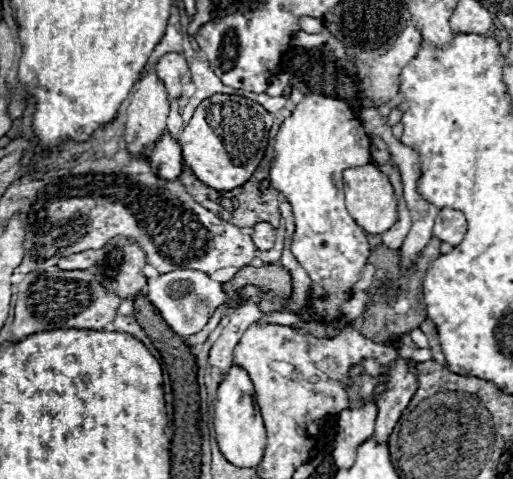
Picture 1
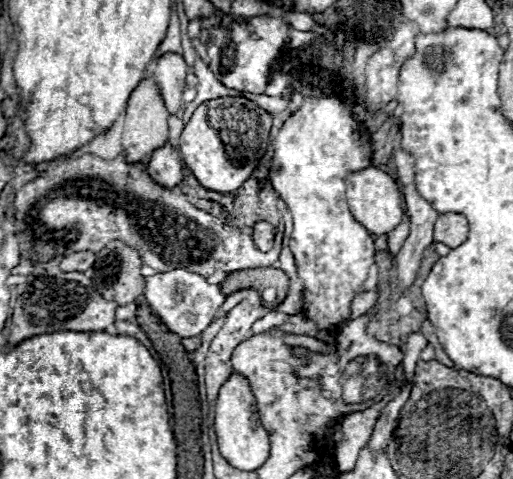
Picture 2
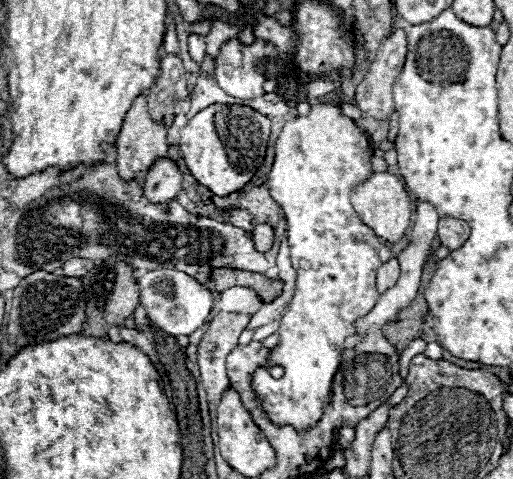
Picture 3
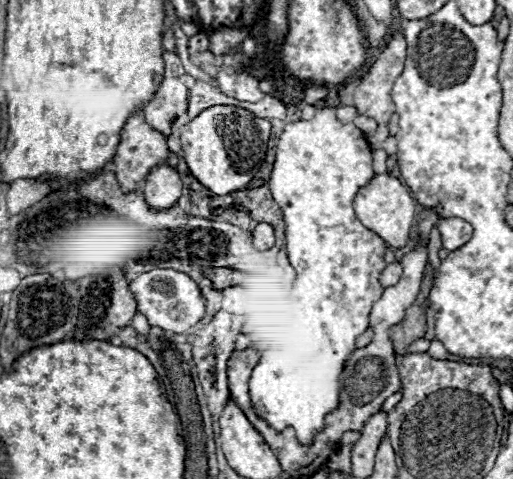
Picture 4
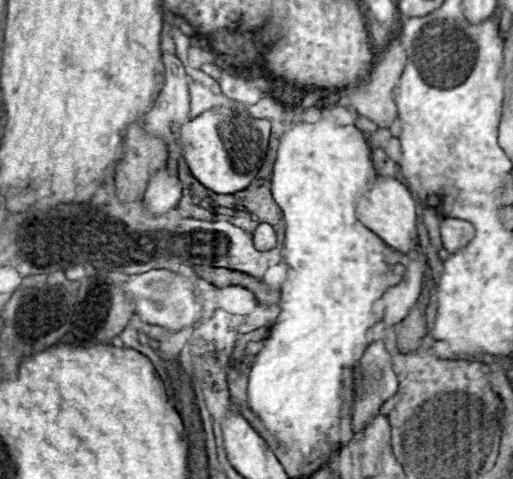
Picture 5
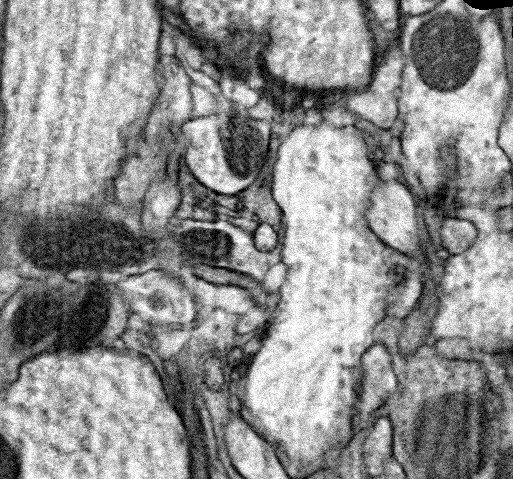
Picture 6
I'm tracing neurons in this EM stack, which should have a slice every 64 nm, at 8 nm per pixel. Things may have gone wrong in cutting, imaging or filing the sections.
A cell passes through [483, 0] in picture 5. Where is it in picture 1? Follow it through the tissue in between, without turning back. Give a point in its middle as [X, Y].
[469, 18]

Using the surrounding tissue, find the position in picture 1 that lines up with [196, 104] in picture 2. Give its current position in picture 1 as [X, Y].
[196, 104]

